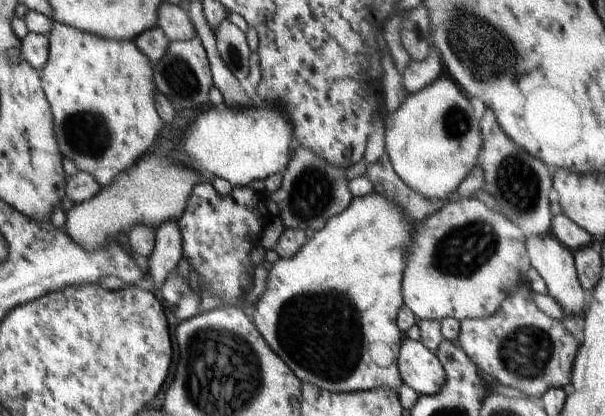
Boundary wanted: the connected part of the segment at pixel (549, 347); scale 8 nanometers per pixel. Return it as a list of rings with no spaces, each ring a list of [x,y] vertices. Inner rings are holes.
[[[531,287],[518,290],[488,318],[460,321],[459,347],[467,358],[504,386],[520,390],[527,398],[541,398],[550,389],[570,389],[573,362],[582,340],[577,340],[561,322],[561,317],[539,310],[533,302]]]

